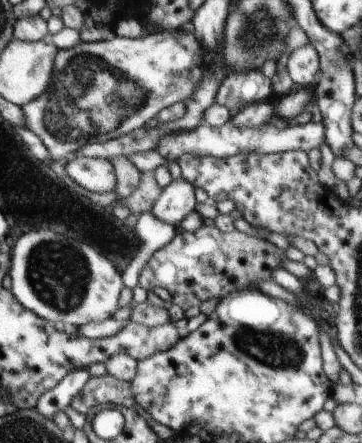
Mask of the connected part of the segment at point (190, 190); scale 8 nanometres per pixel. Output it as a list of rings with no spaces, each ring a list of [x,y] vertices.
[[[182,177],[164,190],[152,212],[168,224],[178,226],[196,211],[199,200],[196,184]]]

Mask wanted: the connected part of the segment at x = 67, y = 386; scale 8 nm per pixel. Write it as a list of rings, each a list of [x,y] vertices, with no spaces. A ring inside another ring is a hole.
[[[79,369],[70,374],[60,386],[49,391],[39,403],[39,409],[47,418],[54,419],[60,412],[73,407],[74,400],[84,392],[93,380],[89,369]]]

